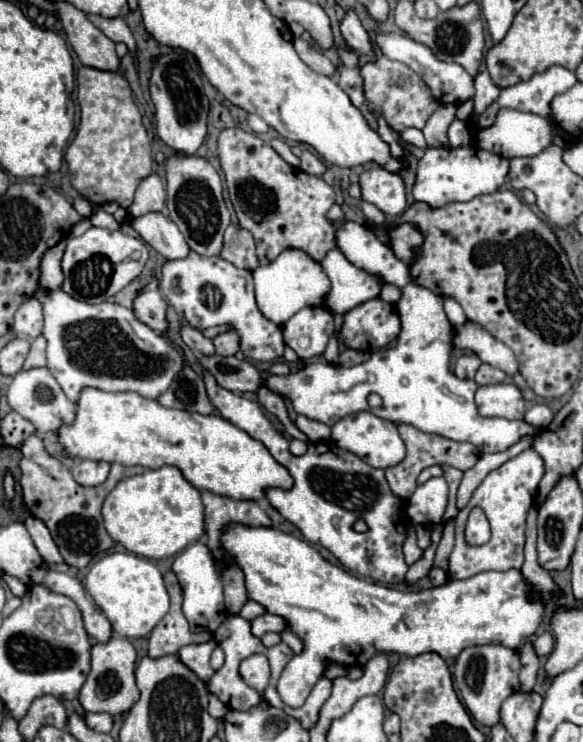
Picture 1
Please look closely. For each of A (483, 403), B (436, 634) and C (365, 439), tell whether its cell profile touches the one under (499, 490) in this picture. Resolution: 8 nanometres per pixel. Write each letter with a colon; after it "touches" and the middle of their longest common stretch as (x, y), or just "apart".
A: apart
B: touches (484, 570)
C: apart

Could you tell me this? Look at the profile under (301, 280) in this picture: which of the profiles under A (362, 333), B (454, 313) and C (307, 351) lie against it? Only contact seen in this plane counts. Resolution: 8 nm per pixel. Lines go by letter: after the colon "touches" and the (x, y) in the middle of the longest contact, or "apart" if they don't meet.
A: apart
B: apart
C: touches (299, 310)

